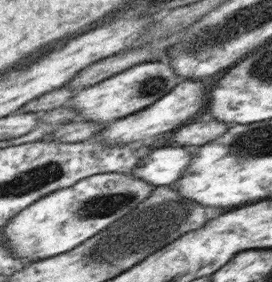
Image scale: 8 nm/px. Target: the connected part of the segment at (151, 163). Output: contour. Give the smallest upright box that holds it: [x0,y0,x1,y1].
[131,146,196,186]

